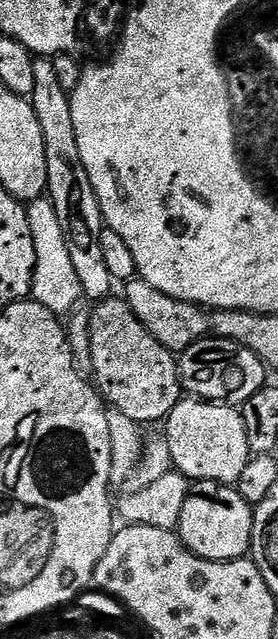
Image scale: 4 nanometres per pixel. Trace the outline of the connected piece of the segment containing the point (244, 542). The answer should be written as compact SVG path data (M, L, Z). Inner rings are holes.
M197 482L191 487L182 508L178 533L184 546L199 558L229 562L251 551L254 507L237 492L235 485L223 482Z

